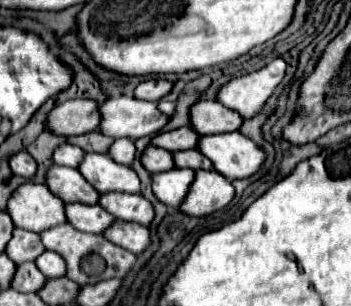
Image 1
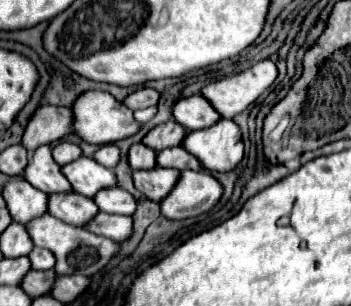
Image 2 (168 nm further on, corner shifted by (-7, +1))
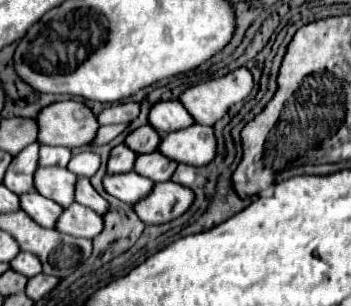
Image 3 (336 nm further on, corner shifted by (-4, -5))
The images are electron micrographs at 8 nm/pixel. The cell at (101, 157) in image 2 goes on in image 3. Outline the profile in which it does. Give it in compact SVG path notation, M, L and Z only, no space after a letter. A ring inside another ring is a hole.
M81 152L81 154L77 154L77 156L71 158L71 162L69 162L67 168L71 172L79 174L79 176L91 178L99 170L99 166L101 166L101 156L99 154L95 154L95 152Z

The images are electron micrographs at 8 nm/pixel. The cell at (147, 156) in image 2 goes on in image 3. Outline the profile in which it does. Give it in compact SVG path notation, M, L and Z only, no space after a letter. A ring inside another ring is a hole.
M119 144L119 146L115 146L111 150L111 158L109 158L109 164L107 164L107 172L109 174L131 172L135 160L137 160L137 154L133 150L129 150L125 144Z

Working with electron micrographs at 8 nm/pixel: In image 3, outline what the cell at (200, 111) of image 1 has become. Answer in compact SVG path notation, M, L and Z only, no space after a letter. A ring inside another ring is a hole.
M161 100L151 108L149 124L161 134L169 134L169 132L193 126L195 120L179 100L169 100L169 102Z

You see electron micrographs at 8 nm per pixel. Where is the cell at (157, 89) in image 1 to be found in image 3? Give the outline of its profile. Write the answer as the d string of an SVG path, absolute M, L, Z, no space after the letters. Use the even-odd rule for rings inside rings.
M125 102L105 108L97 118L101 124L119 124L119 122L131 122L137 116L139 116L139 102Z

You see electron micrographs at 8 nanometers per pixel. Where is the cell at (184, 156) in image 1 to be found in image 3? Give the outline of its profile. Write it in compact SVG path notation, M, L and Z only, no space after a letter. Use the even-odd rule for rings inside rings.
M159 150L151 152L151 154L141 154L141 156L137 156L137 162L135 162L135 172L151 178L153 182L171 180L175 170L177 170L177 162L167 158Z

